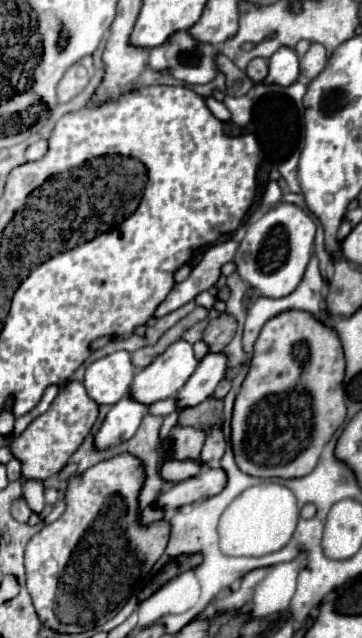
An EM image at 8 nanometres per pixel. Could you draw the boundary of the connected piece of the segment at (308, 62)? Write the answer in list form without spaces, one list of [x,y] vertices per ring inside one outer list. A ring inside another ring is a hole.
[[[313,42],[307,54],[301,58],[301,72],[307,80],[313,80],[325,68],[325,64],[327,64],[327,54],[323,44]]]

